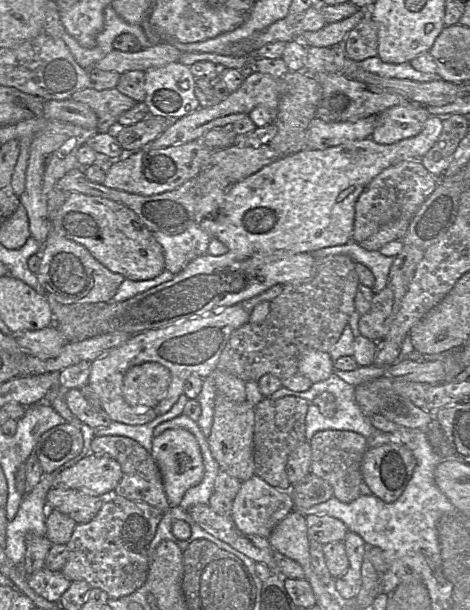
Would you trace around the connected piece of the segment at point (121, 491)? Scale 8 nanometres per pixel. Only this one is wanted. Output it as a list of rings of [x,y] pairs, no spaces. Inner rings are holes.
[[[95,436],[91,442],[91,453],[112,457],[120,464],[122,475],[113,491],[113,496],[143,501],[164,512],[171,508],[164,492],[162,477],[155,460],[150,451],[137,441],[125,436]]]

